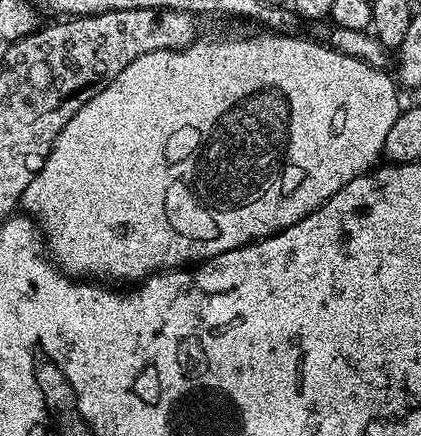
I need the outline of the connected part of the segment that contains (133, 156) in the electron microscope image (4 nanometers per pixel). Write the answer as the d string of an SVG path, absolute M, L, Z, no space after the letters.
M262 33L264 34L260 35L259 38L238 38L235 42L199 40L184 50L148 52L144 56L132 60L132 64L128 64L128 68L124 68L124 72L120 72L120 76L116 76L116 80L112 80L112 84L108 84L108 88L104 88L96 96L92 96L92 100L88 100L88 104L84 104L84 108L80 108L80 112L76 112L76 116L72 116L72 120L68 120L68 124L64 124L64 132L60 132L60 136L56 136L56 144L48 156L48 160L44 160L44 168L40 168L40 172L34 177L32 184L28 184L20 203L21 209L27 215L33 216L44 231L44 242L48 247L49 257L53 259L63 274L68 274L75 280L110 280L106 278L115 278L118 282L126 281L122 283L134 284L143 278L150 277L151 274L157 274L164 270L186 268L191 264L206 262L224 252L246 246L249 242L257 242L260 238L271 238L284 228L304 220L304 216L308 216L316 208L324 205L336 192L340 192L340 188L344 188L344 184L348 184L352 180L356 180L361 174L367 173L379 161L377 158L380 158L382 154L384 140L388 140L388 131L392 129L392 124L396 124L400 113L400 105L398 106L399 87L396 85L395 79L391 75L390 79L385 74L385 69L370 66L352 56L344 56L338 50L331 50L329 45L322 43L321 46L318 42L309 42L308 39L302 38L303 36L290 37L282 33Z

